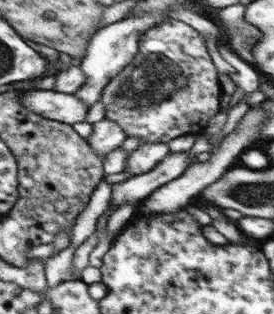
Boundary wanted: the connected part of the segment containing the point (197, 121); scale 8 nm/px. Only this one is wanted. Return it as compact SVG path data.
M175 18L165 19L140 36L139 50L135 58L109 81L102 92L100 101L105 107L105 120L119 124L128 137L139 138L140 144L168 143L173 138L184 134L204 133L209 120L221 111L223 94L217 69L211 61L201 33Z

